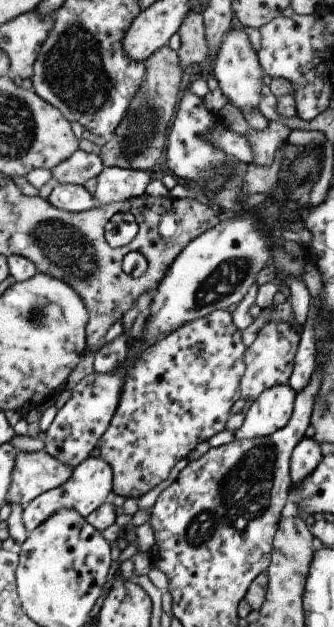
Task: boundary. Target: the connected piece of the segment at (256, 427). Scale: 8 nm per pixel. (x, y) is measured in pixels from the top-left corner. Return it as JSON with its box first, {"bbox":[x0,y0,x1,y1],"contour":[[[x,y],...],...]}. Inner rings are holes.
{"bbox":[234,384,296,440],"contour":[[[289,384],[265,389],[250,405],[242,427],[234,432],[235,437],[239,440],[263,438],[282,429],[291,418],[296,394]]]}

